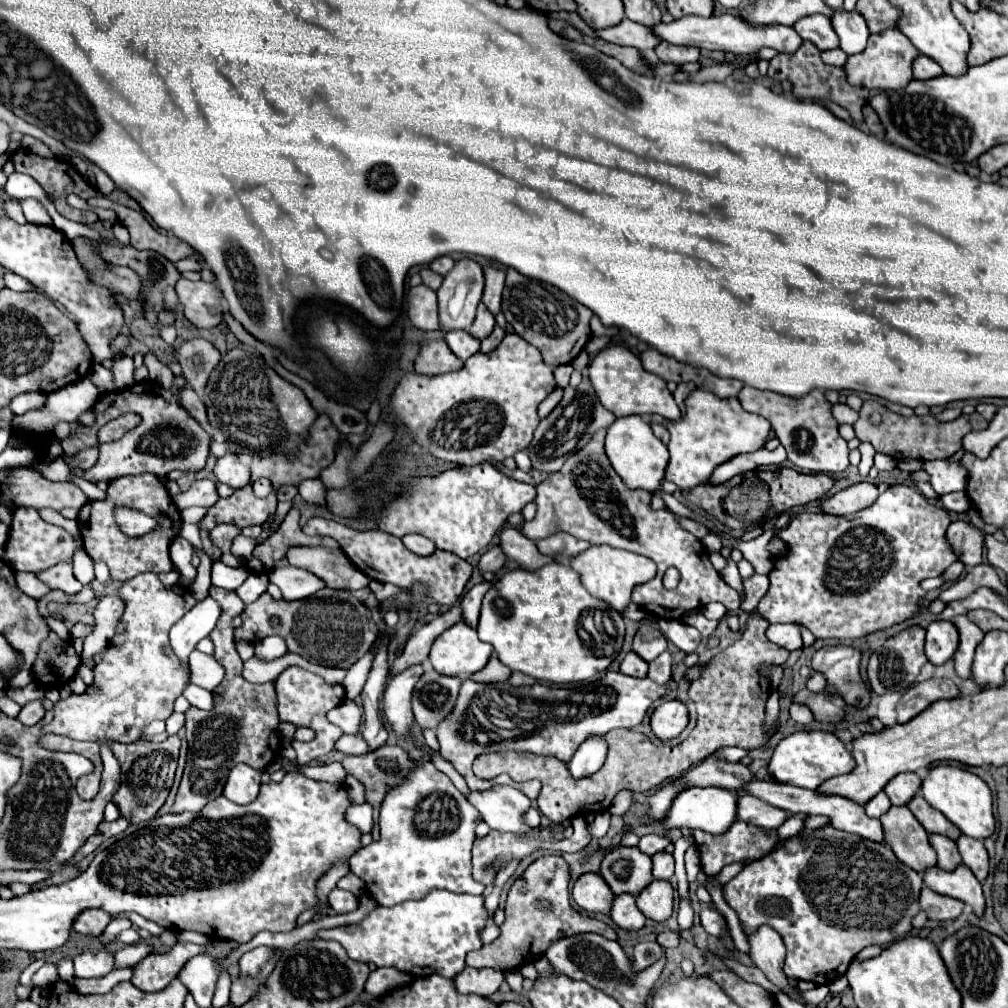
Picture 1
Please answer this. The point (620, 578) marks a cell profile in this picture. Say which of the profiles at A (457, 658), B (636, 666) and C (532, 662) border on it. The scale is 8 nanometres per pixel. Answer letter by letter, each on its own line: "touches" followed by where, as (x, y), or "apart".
A: apart
B: apart
C: touches (590, 593)

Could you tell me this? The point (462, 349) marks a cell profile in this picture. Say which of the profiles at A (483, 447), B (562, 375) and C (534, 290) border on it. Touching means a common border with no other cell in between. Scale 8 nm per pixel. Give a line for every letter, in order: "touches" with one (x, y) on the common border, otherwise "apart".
A: touches (471, 356)
B: apart
C: apart

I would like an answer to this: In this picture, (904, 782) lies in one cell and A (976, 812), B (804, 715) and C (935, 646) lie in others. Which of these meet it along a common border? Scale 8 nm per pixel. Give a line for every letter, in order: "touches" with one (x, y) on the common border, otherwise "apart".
A: touches (921, 784)
B: apart
C: apart

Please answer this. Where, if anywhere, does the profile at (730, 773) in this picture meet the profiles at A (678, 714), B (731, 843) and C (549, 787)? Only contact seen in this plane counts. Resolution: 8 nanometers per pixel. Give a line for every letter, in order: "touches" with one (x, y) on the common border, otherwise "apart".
A: apart
B: apart
C: touches (690, 767)

